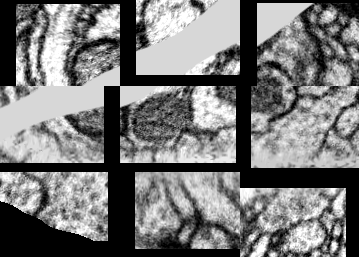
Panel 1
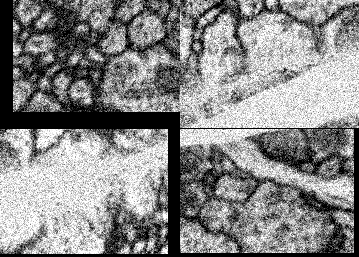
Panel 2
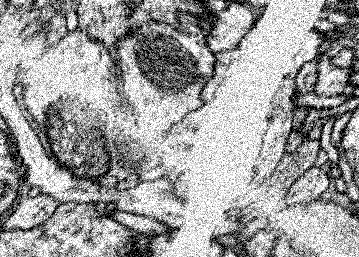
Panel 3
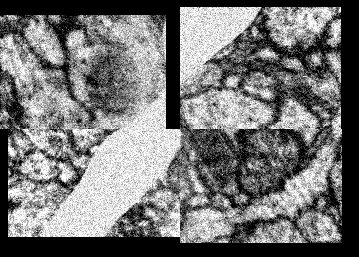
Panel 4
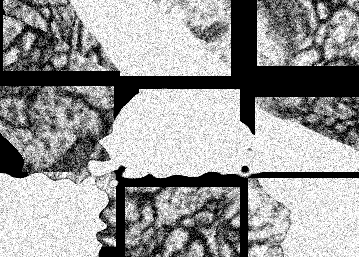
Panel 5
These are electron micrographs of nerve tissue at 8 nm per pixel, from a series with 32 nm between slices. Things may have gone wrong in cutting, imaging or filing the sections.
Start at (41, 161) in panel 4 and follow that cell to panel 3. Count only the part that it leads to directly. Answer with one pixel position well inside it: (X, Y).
(309, 186)

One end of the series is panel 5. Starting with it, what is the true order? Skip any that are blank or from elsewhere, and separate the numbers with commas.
5, 1, 3, 4, 2

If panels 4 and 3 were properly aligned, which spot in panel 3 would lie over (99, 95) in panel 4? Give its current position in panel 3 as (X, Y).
(191, 69)

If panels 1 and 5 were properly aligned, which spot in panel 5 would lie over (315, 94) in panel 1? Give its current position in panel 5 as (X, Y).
(149, 213)

